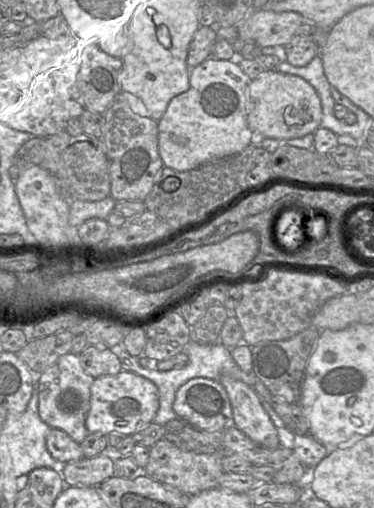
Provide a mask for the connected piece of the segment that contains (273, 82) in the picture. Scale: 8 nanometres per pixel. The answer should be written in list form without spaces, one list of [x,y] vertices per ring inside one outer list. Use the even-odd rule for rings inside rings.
[[[262,70],[248,83],[249,129],[260,138],[288,141],[313,134],[321,124],[322,108],[315,89],[299,76]]]

